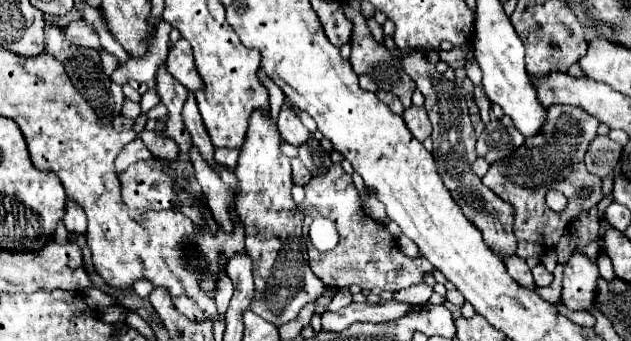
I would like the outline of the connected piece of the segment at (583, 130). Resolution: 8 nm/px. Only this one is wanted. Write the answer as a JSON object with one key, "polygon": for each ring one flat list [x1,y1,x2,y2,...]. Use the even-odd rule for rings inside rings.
{"polygon":[[552,105,546,113,546,123,540,133,528,137,516,155,492,163,488,173,482,177,482,183,486,187,498,187,498,195,518,209,518,239,532,241,542,249,554,249,560,237,568,231,568,223,582,211,590,211,602,199,600,177,588,173,584,165,584,153,596,137,600,123,580,107,570,105],[548,189,558,189,568,197,568,207,564,211,556,213,546,205],[580,189,590,189,590,199,580,201,576,197]]}

